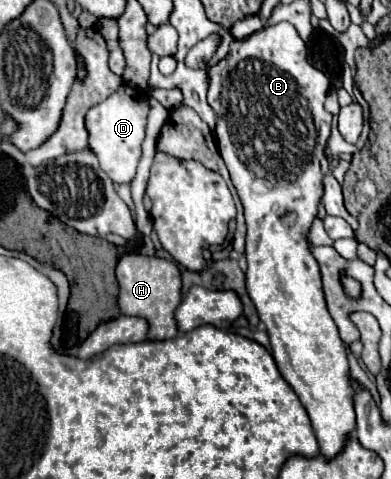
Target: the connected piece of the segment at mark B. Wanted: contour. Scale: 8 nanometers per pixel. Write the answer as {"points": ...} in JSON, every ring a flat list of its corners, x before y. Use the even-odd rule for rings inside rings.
{"points":[[276,23,274,27,262,27,254,31,246,39,234,39,230,43,230,53,216,65,208,67,206,73,210,81,208,103,216,113,214,133,218,149,244,205,248,229,246,289,258,309,260,321,268,329,278,371,306,407,322,455,326,459,332,459,344,447,346,437,352,433,356,425,356,413,352,405,354,389,348,371,346,349,338,337,336,323,326,309,320,269,308,241,308,231,318,215,318,205,324,195,324,175,320,169,320,159,324,157,332,127,332,115,324,109,330,81,322,71,308,63,306,45,290,23],[290,209,298,213,298,219,294,225,284,225,280,221,280,215]]}

